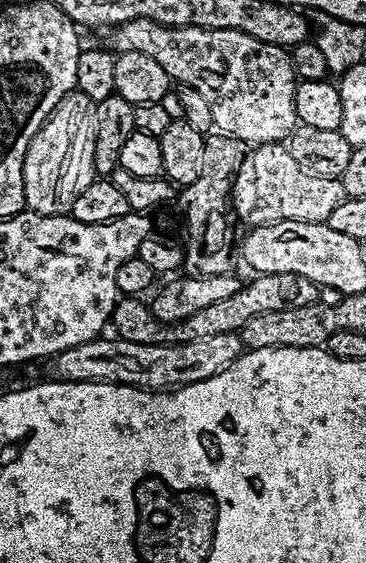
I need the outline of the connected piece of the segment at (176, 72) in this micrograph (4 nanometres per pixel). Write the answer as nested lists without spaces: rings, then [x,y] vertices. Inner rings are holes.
[[[135,18],[131,22],[116,25],[108,36],[108,47],[114,53],[147,54],[155,58],[163,70],[167,70],[170,81],[195,86],[195,90],[207,98],[207,106],[211,106],[213,127],[218,133],[244,140],[249,146],[276,144],[288,141],[289,135],[299,123],[295,114],[295,90],[299,77],[290,49],[280,48],[271,42],[259,42],[259,38],[251,38],[251,34],[243,34],[239,30],[168,28],[166,24],[147,18]]]

